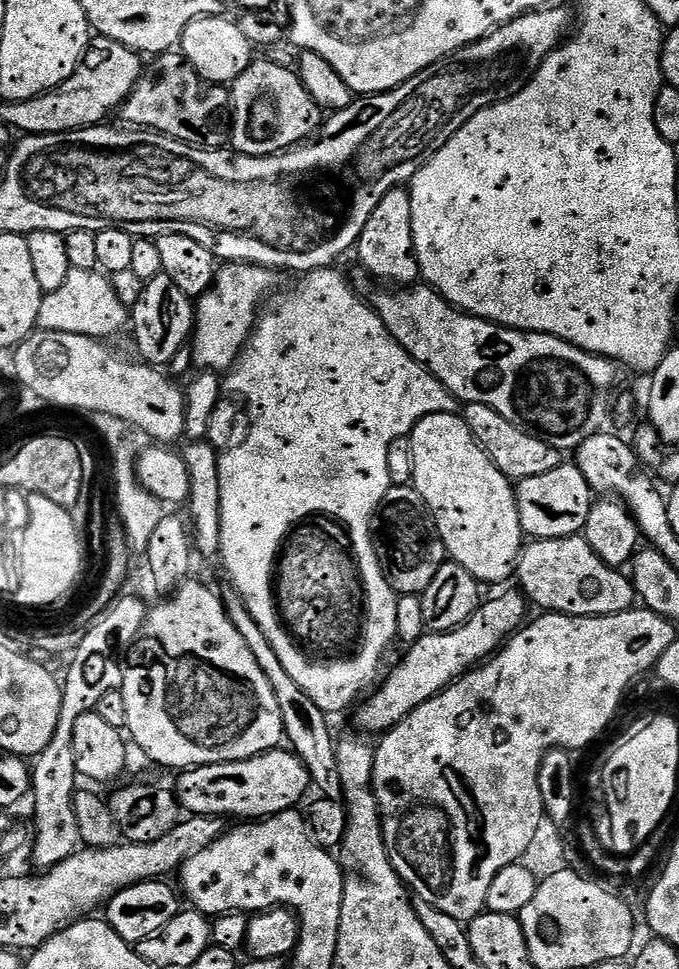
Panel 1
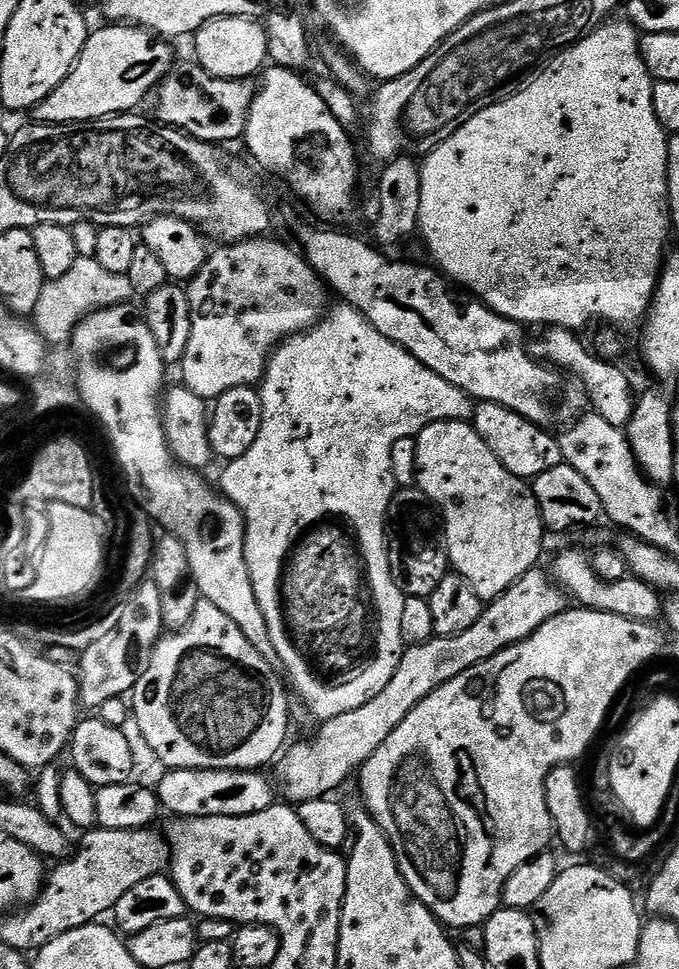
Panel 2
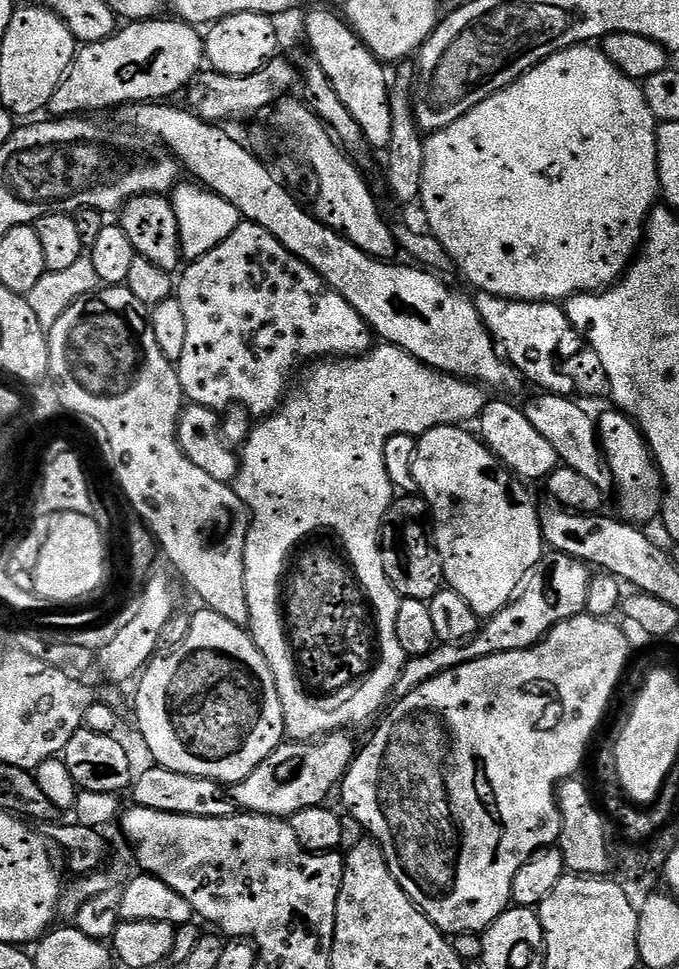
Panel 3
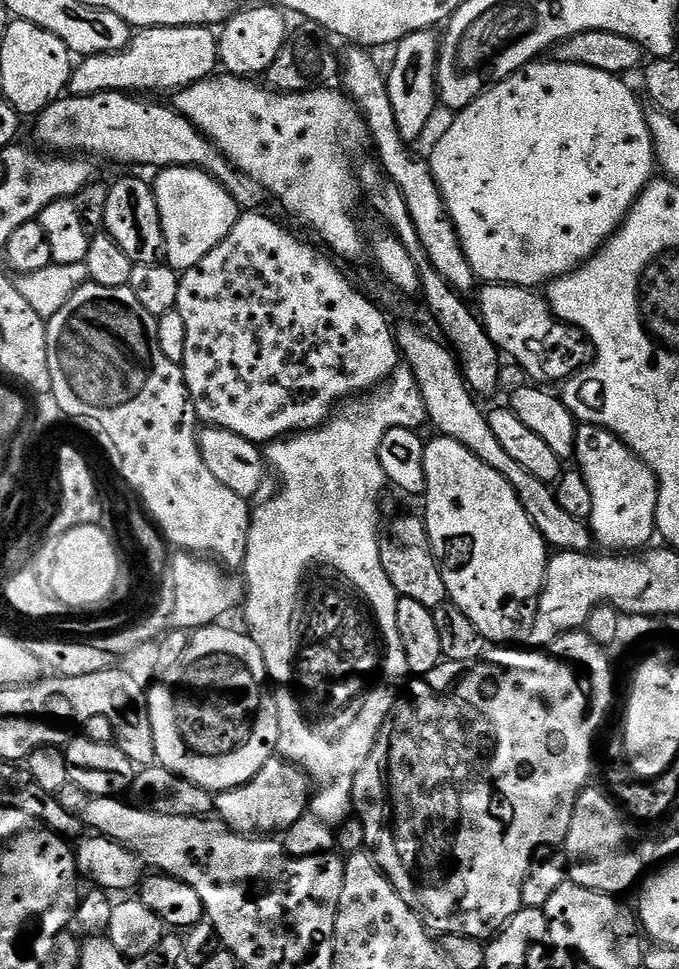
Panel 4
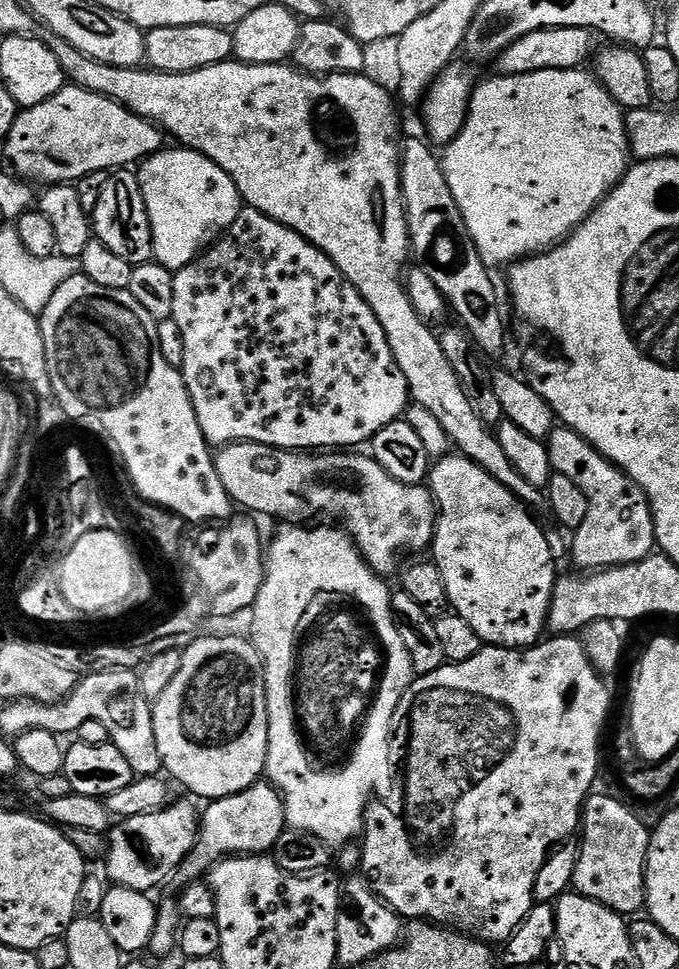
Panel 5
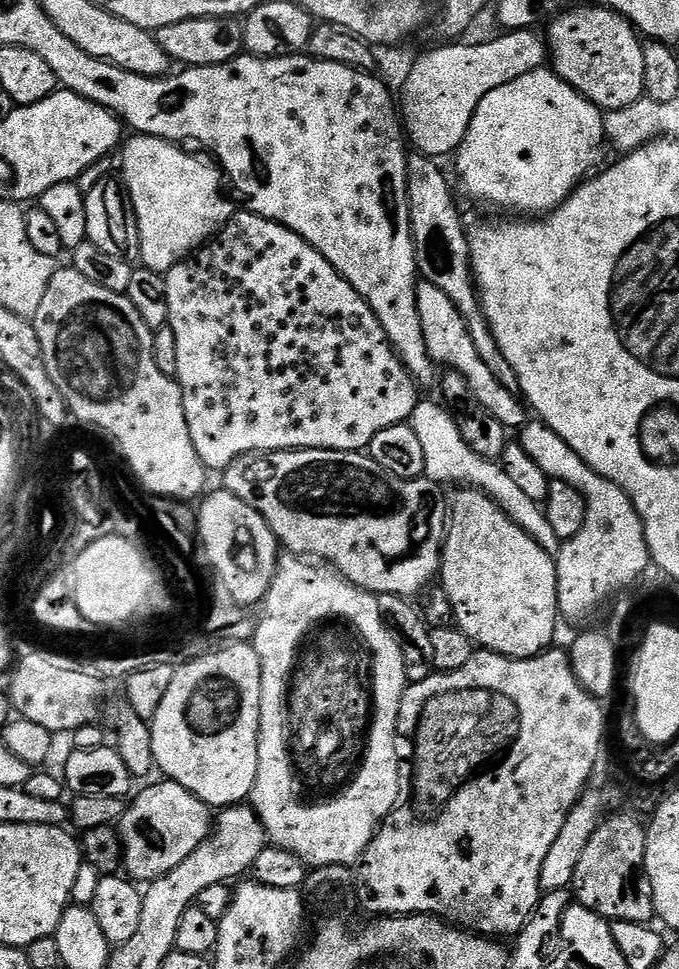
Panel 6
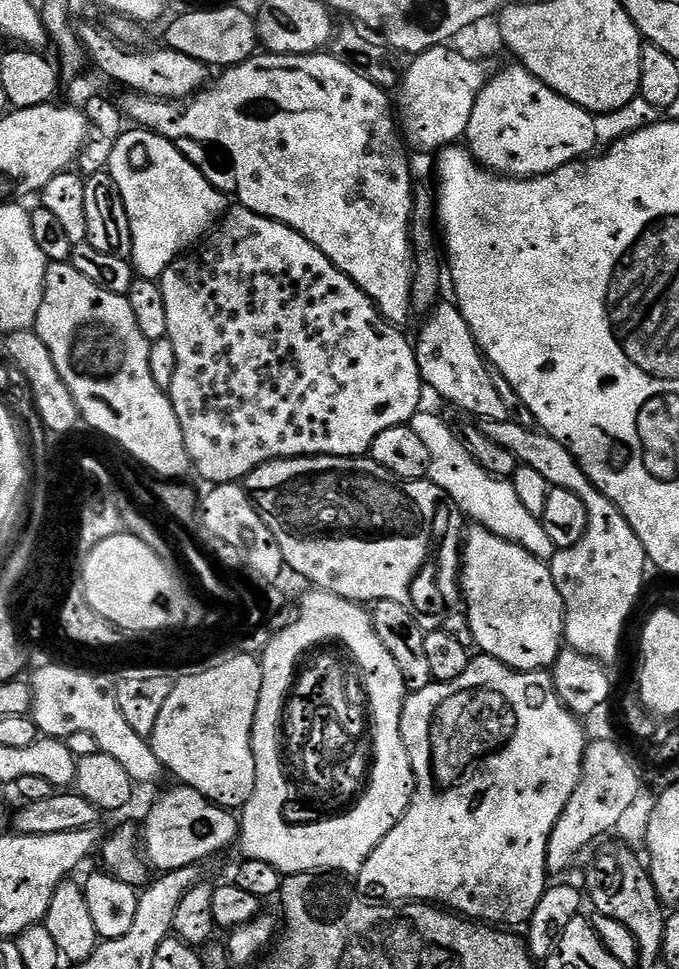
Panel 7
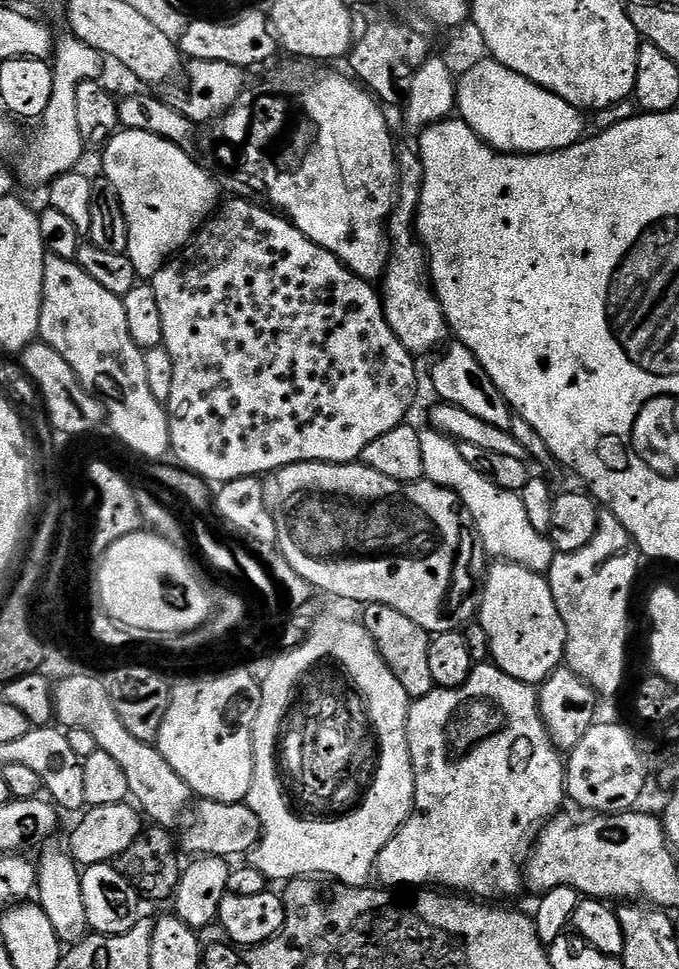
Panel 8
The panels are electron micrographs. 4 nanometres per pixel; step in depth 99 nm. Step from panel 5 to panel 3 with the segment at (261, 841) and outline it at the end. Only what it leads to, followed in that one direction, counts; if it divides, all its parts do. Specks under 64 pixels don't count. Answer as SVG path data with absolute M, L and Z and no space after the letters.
M347 731L329 732L311 742L282 742L261 762L245 780L231 785L230 795L237 809L258 816L279 816L290 818L303 808L319 808L328 795L337 791L338 785L348 773L358 751L358 744L351 740Z

